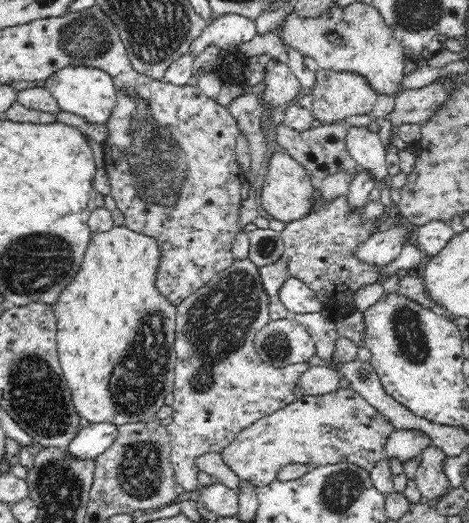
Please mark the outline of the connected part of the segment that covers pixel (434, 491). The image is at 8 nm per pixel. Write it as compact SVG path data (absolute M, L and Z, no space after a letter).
M432 444L426 447L419 456L417 482L421 496L428 499L436 498L442 494L443 490L449 488L448 477L442 471L442 463L448 456Z

